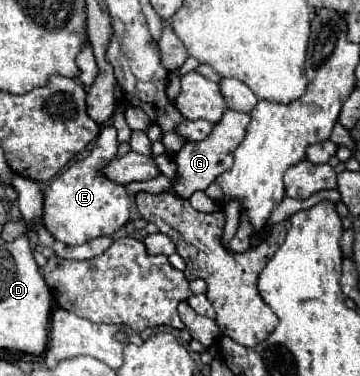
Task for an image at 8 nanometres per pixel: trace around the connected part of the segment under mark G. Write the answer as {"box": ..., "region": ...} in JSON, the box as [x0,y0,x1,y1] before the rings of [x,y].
{"box":[174,110,250,198],"region":[[[228,110],[218,124],[214,124],[212,132],[200,140],[200,142],[186,142],[182,150],[174,156],[174,162],[178,166],[178,180],[174,182],[174,192],[182,198],[190,198],[196,190],[206,190],[222,172],[232,168],[232,154],[238,148],[238,144],[244,140],[246,126],[250,122],[248,114]]]}

